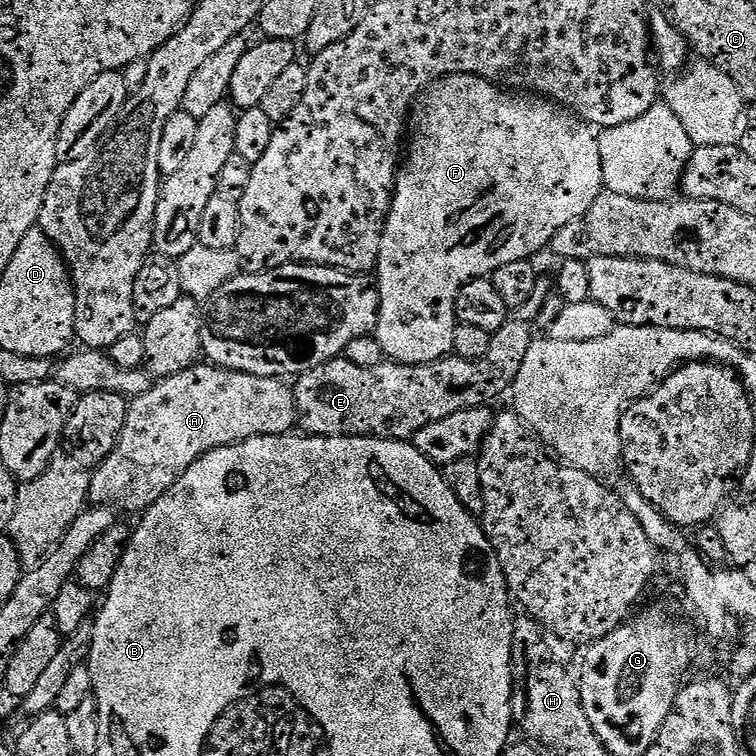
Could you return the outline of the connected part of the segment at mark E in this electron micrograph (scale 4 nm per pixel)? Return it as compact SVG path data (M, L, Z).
M544 278L537 279L534 294L530 294L530 298L522 302L522 306L511 309L511 318L496 332L491 333L489 352L480 360L467 360L453 354L429 364L383 362L373 368L363 368L345 358L337 358L314 370L303 372L295 377L292 388L299 431L310 436L376 436L379 440L411 441L418 434L418 430L422 430L422 426L430 426L430 422L450 418L450 414L458 414L467 408L491 405L491 400L498 399L503 392L505 395L511 389L518 370L522 370L522 358L526 358L526 350L530 350L534 339L534 328L532 324L528 325L528 320L538 320L549 293L549 281L547 284Z

